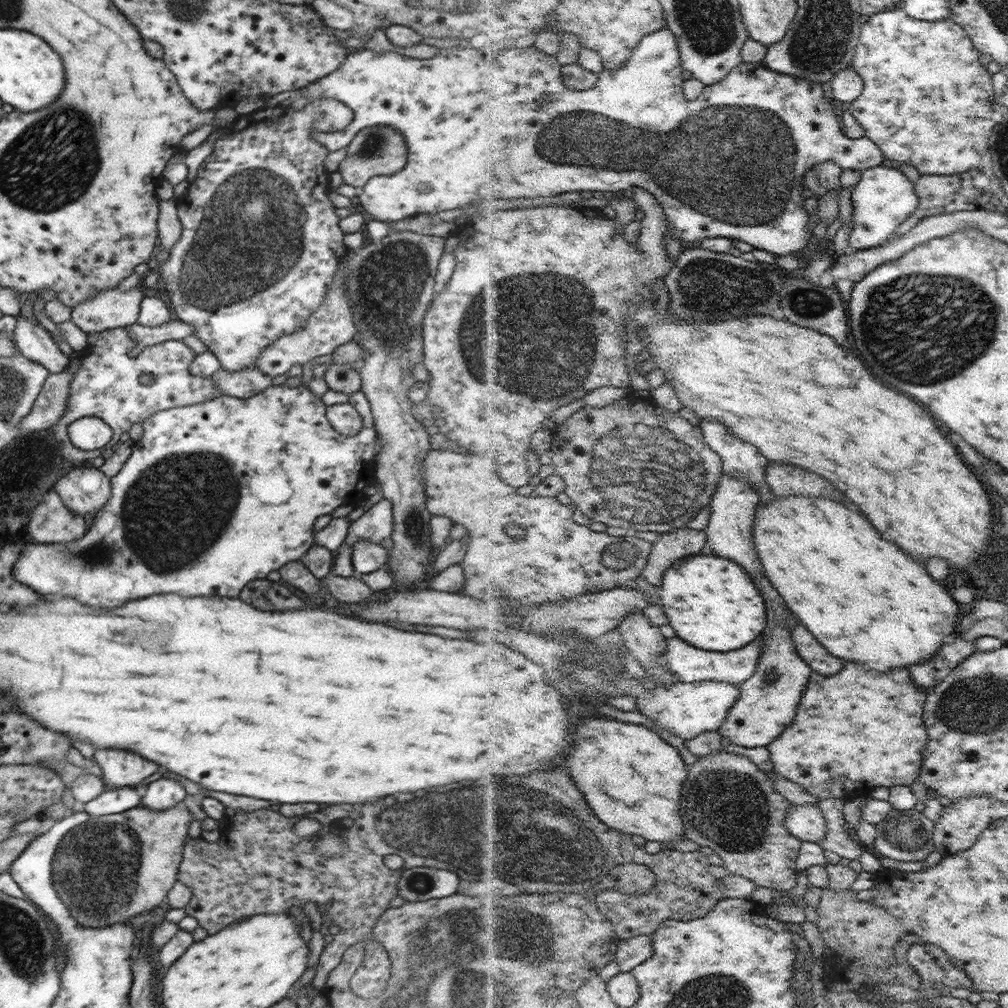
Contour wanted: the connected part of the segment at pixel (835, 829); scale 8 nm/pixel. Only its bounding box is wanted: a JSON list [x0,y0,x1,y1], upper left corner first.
[819,798,866,861]

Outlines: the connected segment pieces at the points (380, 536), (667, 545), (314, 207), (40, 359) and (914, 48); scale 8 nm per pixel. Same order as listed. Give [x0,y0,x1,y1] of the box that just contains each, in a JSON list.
[[345,498,394,547],[642,526,709,589],[158,98,353,371],[13,316,70,374],[849,5,995,176]]

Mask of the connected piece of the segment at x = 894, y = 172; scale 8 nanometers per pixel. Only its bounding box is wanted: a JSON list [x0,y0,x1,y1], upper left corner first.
[850,165,921,250]

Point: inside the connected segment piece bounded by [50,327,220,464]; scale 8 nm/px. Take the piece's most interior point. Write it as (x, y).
(123, 383)

